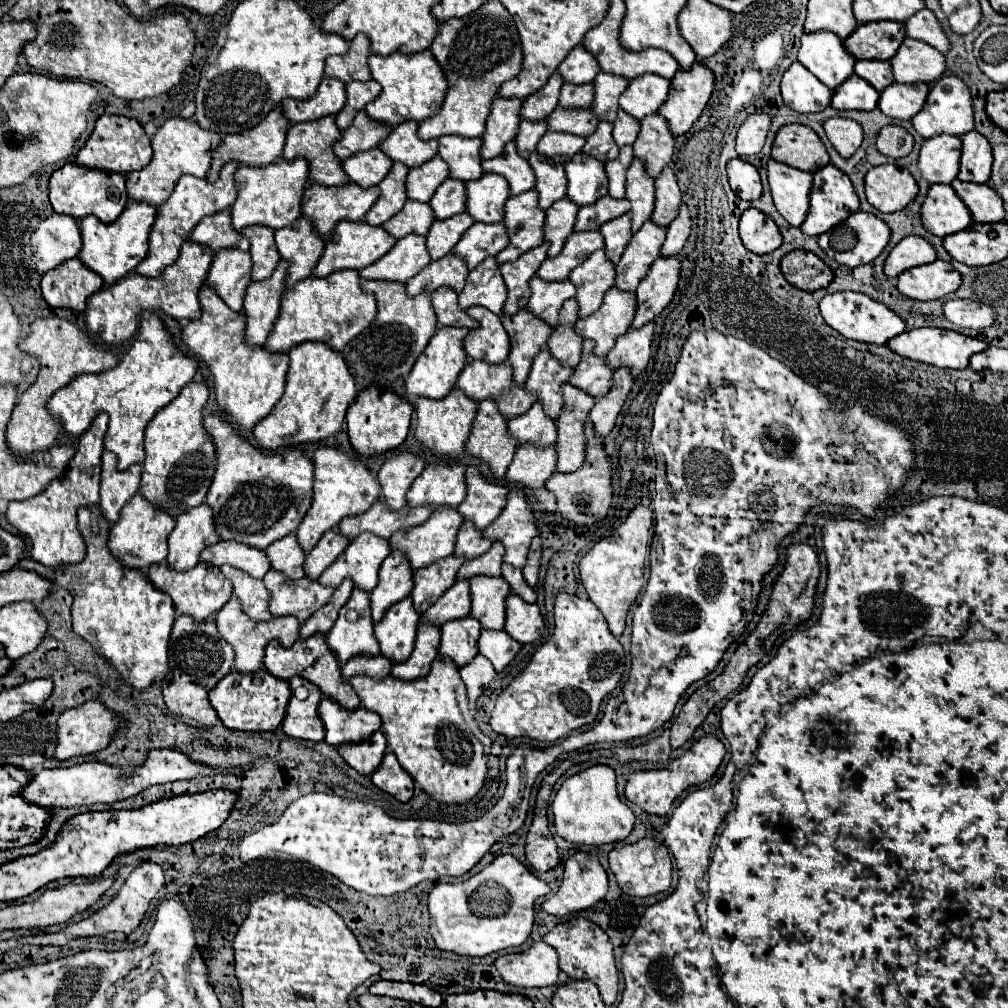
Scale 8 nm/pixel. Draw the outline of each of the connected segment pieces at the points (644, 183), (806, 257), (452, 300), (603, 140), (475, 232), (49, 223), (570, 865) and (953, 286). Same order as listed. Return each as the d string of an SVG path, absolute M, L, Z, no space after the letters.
M635 158L631 168L627 170L627 194L625 198L631 200L631 214L633 214L633 232L641 228L645 220L651 218L653 204L655 204L655 178L647 174L643 168L645 160Z
M793 250L781 260L783 276L799 290L815 292L833 280L831 268L811 252Z
M443 286L433 292L433 308L435 308L439 324L443 324L443 326L477 328L477 320L473 320L465 310L459 308L457 292L451 288Z
M601 122L595 130L595 134L591 138L587 138L587 144L583 146L585 154L595 156L597 160L615 160L615 156L619 154L619 146L615 144L613 136L611 136L613 124L611 122Z
M475 222L461 236L453 252L467 262L469 270L473 270L481 260L489 256L497 256L507 244L509 244L509 236L503 222L497 222L497 224Z
M53 212L31 236L31 250L39 272L53 270L67 258L75 258L81 250L79 220Z
M577 852L565 862L565 876L559 892L547 898L541 908L555 916L567 916L591 908L607 894L607 872L595 854Z
M943 260L927 266L915 266L897 278L897 288L913 300L935 300L955 292L961 284L961 274Z

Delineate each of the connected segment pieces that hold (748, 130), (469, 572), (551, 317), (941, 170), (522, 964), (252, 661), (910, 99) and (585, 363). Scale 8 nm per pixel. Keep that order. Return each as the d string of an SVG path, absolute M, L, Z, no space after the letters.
M765 112L751 114L737 132L737 152L739 156L753 156L757 154L767 138L771 128L771 116Z
M495 542L485 554L465 562L461 568L459 568L459 574L457 578L471 578L471 576L477 576L477 574L489 574L489 576L499 576L501 574L501 564L503 564L503 544Z
M533 276L529 284L531 284L531 298L527 308L555 328L559 324L559 312L563 302L575 296L577 290L575 284L571 284L569 278L549 282L539 276Z
M939 134L923 142L919 152L919 170L931 184L949 184L957 178L961 158L959 136Z
M535 942L529 950L517 954L505 954L495 960L503 982L519 988L541 988L557 984L557 952L543 944Z
M231 598L219 612L217 612L217 628L221 632L221 636L233 646L235 650L235 664L233 664L233 670L237 672L255 672L263 666L263 654L265 654L265 646L271 642L271 640L279 640L283 646L291 646L297 638L299 638L299 620L295 616L277 616L277 618L271 618L271 620L265 620L265 622L257 622L257 620L251 620L243 608L241 608L241 600L239 598Z
M893 82L887 90L881 92L879 110L897 120L911 120L925 104L929 94L927 84L899 84Z
M585 340L583 342L583 356L579 366L575 368L571 376L571 384L585 390L587 394L599 398L611 390L613 370L607 366L607 360L603 356L595 356L595 342Z

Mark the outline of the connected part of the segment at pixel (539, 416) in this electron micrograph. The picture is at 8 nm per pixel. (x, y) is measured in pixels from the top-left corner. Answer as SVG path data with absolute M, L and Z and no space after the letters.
M535 402L523 416L511 418L509 430L519 444L533 442L533 444L551 446L557 440L555 420L543 412L541 402Z

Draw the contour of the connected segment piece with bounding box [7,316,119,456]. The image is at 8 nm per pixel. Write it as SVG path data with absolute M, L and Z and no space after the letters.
M49 316L49 318L37 318L31 324L31 334L23 340L19 340L19 348L23 348L23 352L29 352L31 356L35 356L41 364L41 370L37 374L37 380L21 394L11 422L7 426L7 444L11 448L11 452L27 456L31 452L37 450L47 450L57 434L61 432L61 422L55 420L55 416L49 416L47 410L47 402L49 398L63 386L67 386L77 374L95 374L101 370L109 370L113 366L119 364L119 358L115 352L99 348L97 344L93 344L93 340L73 322L57 318L57 316Z

